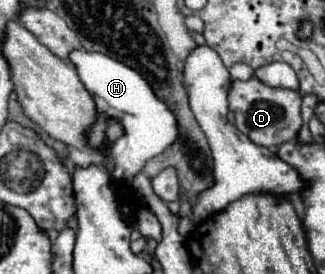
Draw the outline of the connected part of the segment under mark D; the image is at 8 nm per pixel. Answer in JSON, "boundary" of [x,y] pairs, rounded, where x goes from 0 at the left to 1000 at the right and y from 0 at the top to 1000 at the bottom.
{"boundary":[[[769,285],[757,299],[720,292],[702,365],[708,365],[708,401],[726,416],[726,467],[794,533],[837,540],[892,518],[917,496],[929,467],[929,423],[923,423],[929,350],[917,336],[874,321],[831,321],[800,292]]]}

